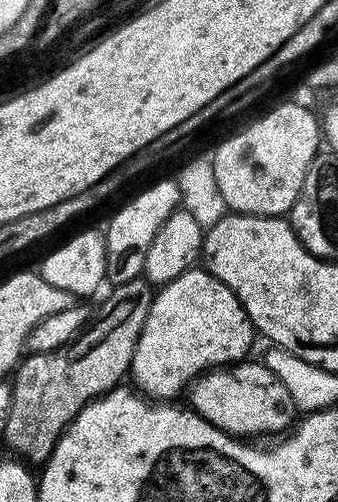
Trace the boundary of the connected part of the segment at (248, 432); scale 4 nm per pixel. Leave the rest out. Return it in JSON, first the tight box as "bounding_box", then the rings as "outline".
{"bounding_box":[188,360,296,440],"outline":[[[243,360],[217,370],[207,370],[194,379],[188,387],[189,405],[194,413],[216,428],[243,440],[253,439],[253,434],[281,435],[289,431],[295,421],[296,407],[292,396],[288,396],[288,388],[280,384],[266,365],[261,361],[250,361]]]}

